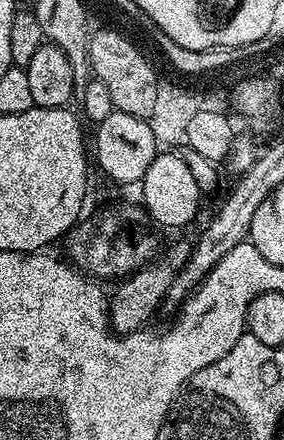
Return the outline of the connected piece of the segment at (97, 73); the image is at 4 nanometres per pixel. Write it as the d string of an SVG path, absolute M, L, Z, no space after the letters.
M102 28L93 33L88 46L90 55L90 70L93 79L104 82L112 94L112 102L117 111L132 114L141 120L149 120L155 109L156 90L160 76L154 73L152 65L146 61L146 56L126 36L113 32L110 28Z

